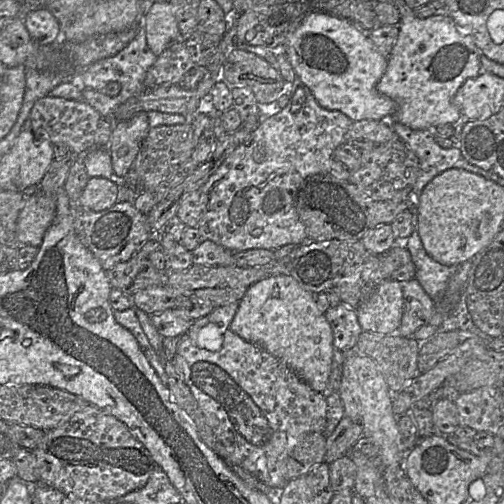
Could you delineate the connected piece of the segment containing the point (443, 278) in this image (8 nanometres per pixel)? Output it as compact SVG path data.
M417 230L407 239L405 248L416 268L415 279L433 300L437 300L445 292L454 268L440 264L429 256Z

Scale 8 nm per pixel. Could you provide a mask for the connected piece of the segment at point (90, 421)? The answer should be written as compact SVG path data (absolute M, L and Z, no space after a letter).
M90 404L65 423L47 430L32 453L36 458L38 482L89 501L110 500L140 489L157 467L144 445L123 422Z

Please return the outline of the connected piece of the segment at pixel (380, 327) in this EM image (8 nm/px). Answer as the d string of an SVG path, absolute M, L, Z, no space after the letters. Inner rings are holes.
M389 279L358 308L358 321L363 331L391 335L399 330L404 312L402 283Z

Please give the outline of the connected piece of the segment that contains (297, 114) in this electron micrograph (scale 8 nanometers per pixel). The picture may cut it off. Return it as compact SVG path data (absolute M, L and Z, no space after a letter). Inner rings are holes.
M298 77L293 83L299 83L295 87L294 93L290 98L288 105L278 114L263 120L251 133L250 137L238 146L217 168L217 170L208 178L206 183L200 188L201 198L201 218L197 229L202 240L211 240L216 244L233 252L242 252L251 249L276 250L285 245L301 245L309 240L306 229L295 207L295 198L298 188L302 182L311 175L328 172L328 161L333 158L334 150L344 142L344 136L352 125L353 121L338 110L327 110L321 107L313 96L312 92L306 87Z

